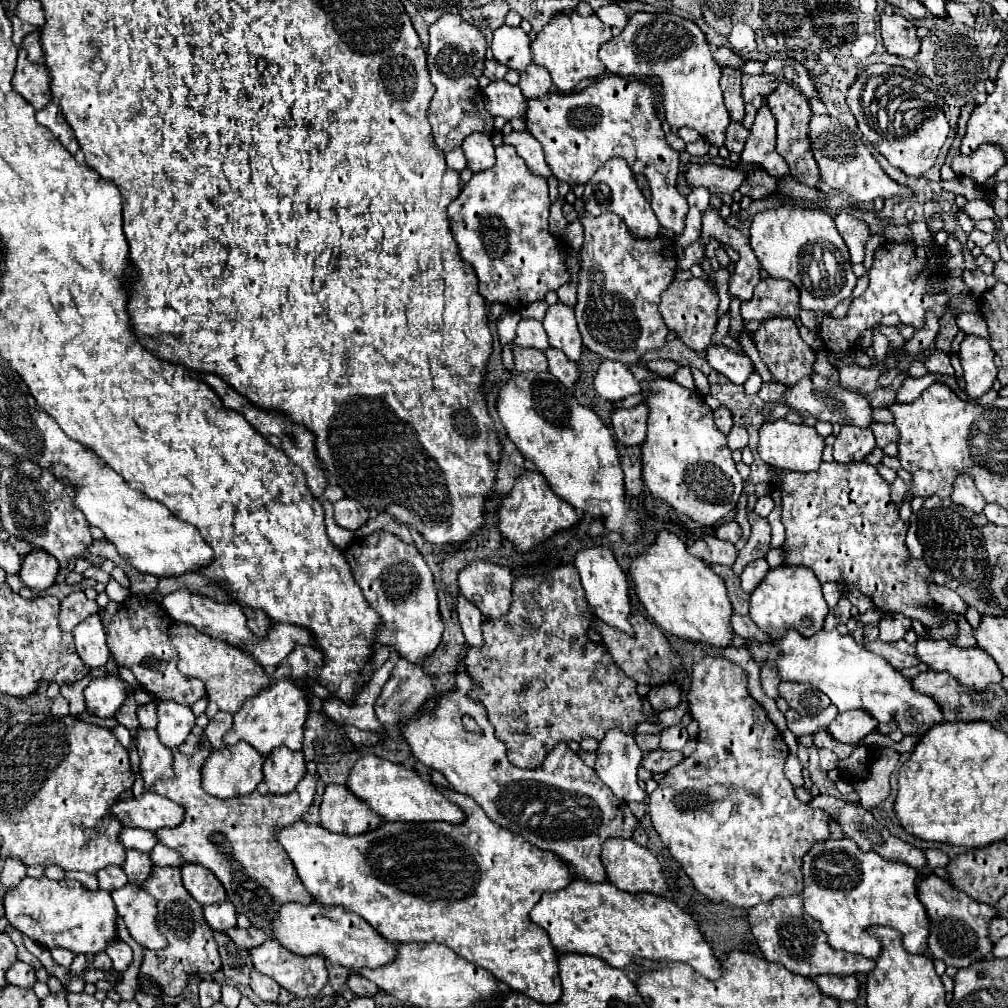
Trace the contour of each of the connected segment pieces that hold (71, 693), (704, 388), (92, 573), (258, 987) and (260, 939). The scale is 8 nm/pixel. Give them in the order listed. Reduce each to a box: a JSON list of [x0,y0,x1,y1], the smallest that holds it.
[[60,676,91,716],[691,367,710,396],[82,566,111,584],[250,970,280,1004],[226,926,268,948]]

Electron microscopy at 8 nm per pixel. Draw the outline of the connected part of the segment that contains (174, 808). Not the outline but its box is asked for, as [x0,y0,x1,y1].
[110,790,184,830]

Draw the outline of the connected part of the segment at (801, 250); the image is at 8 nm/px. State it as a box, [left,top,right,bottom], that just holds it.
[750,206,856,312]

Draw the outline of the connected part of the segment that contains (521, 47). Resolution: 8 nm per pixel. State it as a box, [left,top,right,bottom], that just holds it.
[490,26,532,72]

